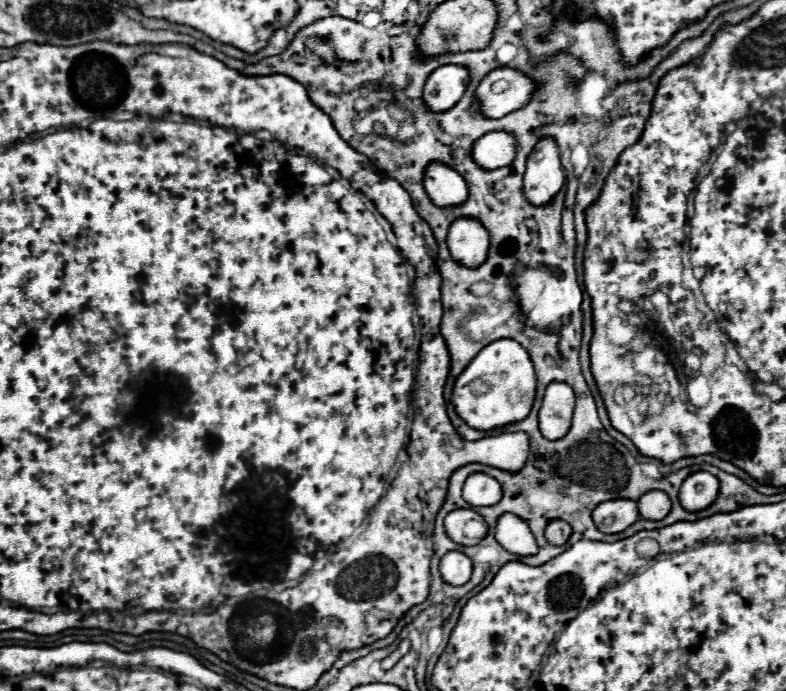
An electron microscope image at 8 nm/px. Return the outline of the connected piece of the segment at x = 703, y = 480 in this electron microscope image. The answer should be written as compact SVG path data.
M699 470L683 480L679 500L685 510L697 512L707 508L717 498L717 492L719 492L719 480L713 474Z

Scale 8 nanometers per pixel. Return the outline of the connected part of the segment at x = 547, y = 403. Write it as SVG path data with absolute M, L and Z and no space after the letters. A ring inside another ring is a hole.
M551 382L539 410L539 430L547 440L563 438L571 428L575 410L573 388L565 382Z

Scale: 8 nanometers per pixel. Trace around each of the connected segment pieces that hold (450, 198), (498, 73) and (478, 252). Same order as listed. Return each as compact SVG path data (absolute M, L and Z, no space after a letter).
M437 160L427 164L427 172L423 172L423 186L431 200L441 208L461 204L467 198L467 182L463 176Z
M503 66L485 76L475 92L475 102L481 106L483 116L503 118L505 114L529 104L535 88L537 82L525 72Z
M469 216L453 220L447 232L447 246L455 262L477 268L485 262L489 252L489 232L487 228Z

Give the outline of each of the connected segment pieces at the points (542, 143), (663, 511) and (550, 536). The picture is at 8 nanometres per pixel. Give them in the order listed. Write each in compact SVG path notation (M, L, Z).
M541 138L527 158L527 170L523 178L525 196L531 204L547 204L563 186L565 174L559 160L559 146L555 138Z
M661 490L645 492L639 498L639 514L647 520L663 520L671 510L671 500Z
M551 520L545 528L545 538L555 544L555 546L563 546L571 536L571 526L565 520Z

